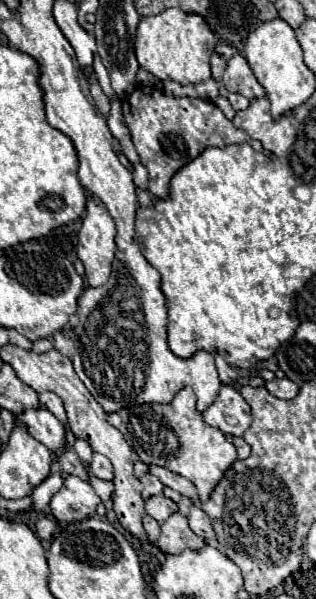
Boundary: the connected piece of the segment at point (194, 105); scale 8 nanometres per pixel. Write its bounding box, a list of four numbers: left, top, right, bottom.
[123,87,245,199]

